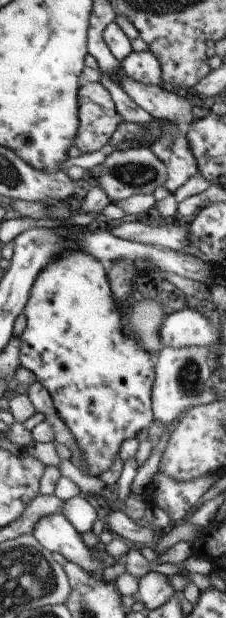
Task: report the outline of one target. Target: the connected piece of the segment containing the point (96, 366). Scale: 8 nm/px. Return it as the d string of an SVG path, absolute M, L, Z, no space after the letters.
M70 250L64 252L58 260L52 260L52 264L48 268L44 268L38 276L38 280L34 282L31 296L25 308L25 316L27 317L27 325L22 336L22 354L20 354L21 366L27 368L34 374L36 381L40 381L48 389L52 395L54 406L60 418L64 420L66 426L70 428L70 432L74 434L78 446L84 450L84 460L90 466L89 476L96 476L108 470L112 466L112 462L120 452L120 446L126 439L135 438L138 432L144 432L152 428L152 423L155 422L155 413L153 412L153 395L156 376L156 356L152 352L148 352L148 348L144 348L144 344L140 344L140 336L129 333L124 335L122 327L124 326L124 318L122 312L119 311L119 306L116 306L115 296L111 289L111 281L109 280L108 266L96 256L92 256L90 252L82 252L82 250Z

